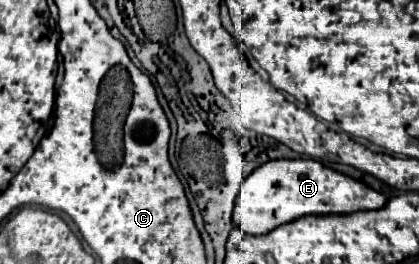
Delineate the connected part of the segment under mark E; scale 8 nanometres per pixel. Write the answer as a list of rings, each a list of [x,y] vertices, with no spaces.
[[[302,158],[300,160],[270,160],[270,162],[262,164],[260,168],[256,168],[244,180],[238,202],[236,202],[236,210],[232,216],[232,224],[250,236],[262,236],[282,224],[302,218],[302,216],[328,216],[328,214],[352,214],[352,212],[360,212],[360,210],[380,210],[386,202],[388,202],[388,198],[384,194],[380,194],[380,192],[368,188],[366,184],[352,180],[340,172],[334,172],[316,160],[310,160],[310,158],[308,160],[302,160]]]

